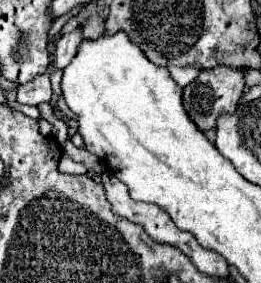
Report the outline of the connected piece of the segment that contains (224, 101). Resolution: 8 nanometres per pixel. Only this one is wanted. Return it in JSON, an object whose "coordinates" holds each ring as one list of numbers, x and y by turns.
{"coordinates":[[221,65,221,67,201,71,197,75,197,79,191,81,183,89,183,107,185,107,187,115,191,117,191,121,199,129,203,129,203,133,215,131,217,129,217,119,223,113,233,113,233,109,237,109,239,97,243,95,243,87,245,87,243,77,245,77,245,69,233,69,233,67]]}

